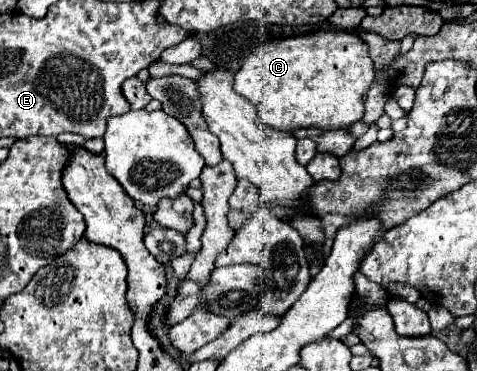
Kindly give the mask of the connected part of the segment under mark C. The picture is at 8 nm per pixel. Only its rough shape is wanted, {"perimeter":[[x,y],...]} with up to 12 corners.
{"perimeter":[[346,31],[268,41],[234,77],[278,131],[348,129],[374,81]]}

